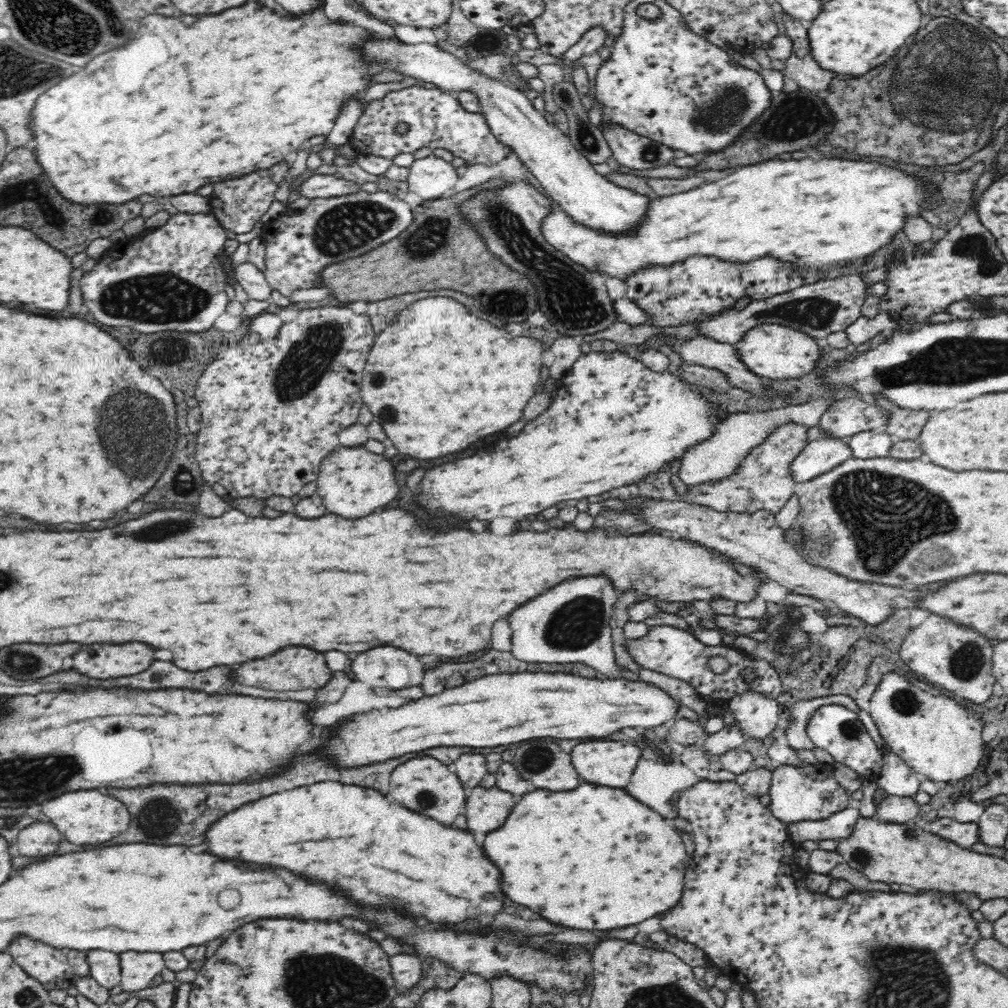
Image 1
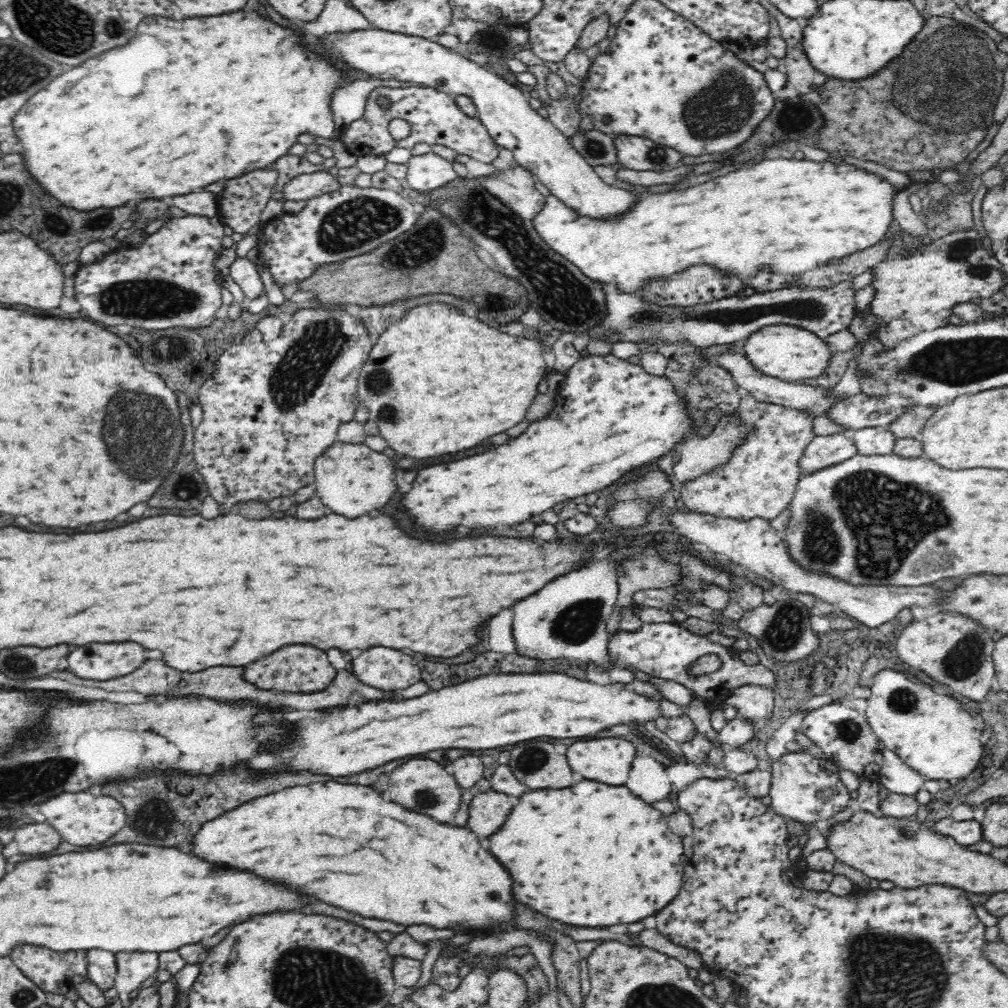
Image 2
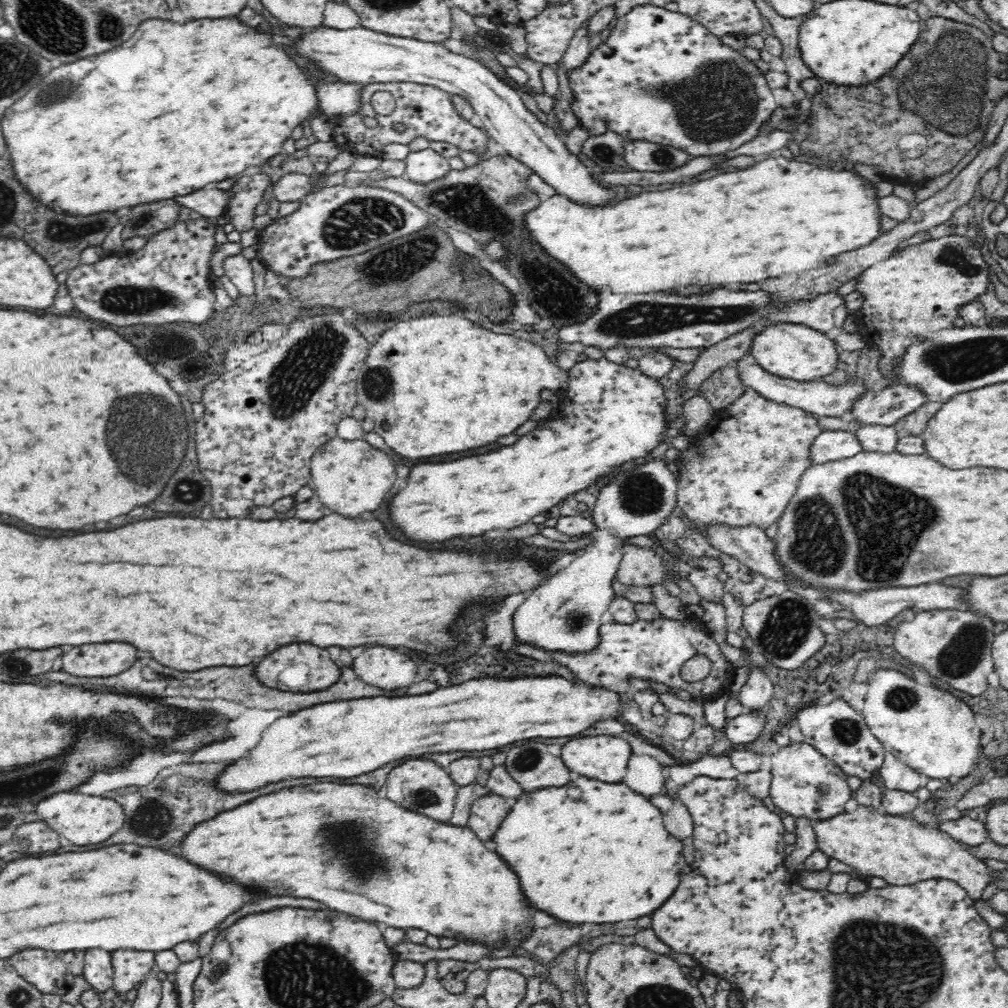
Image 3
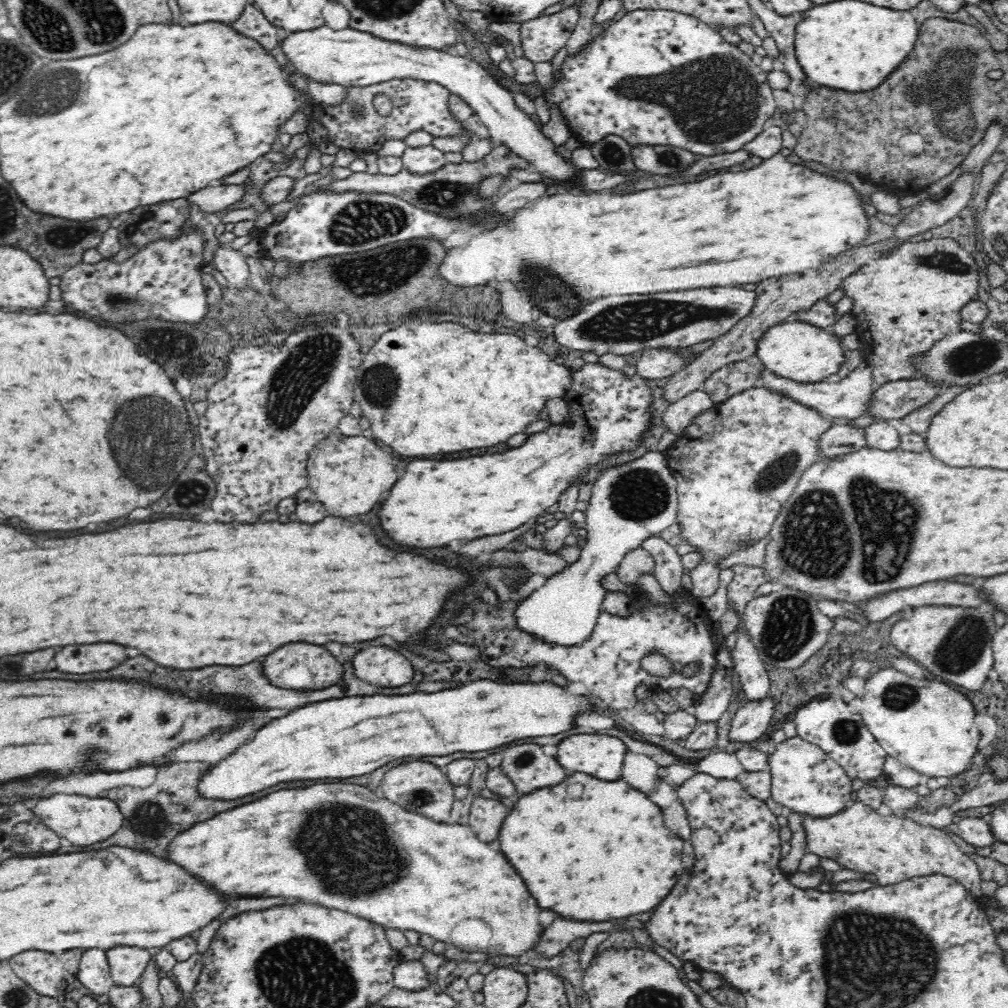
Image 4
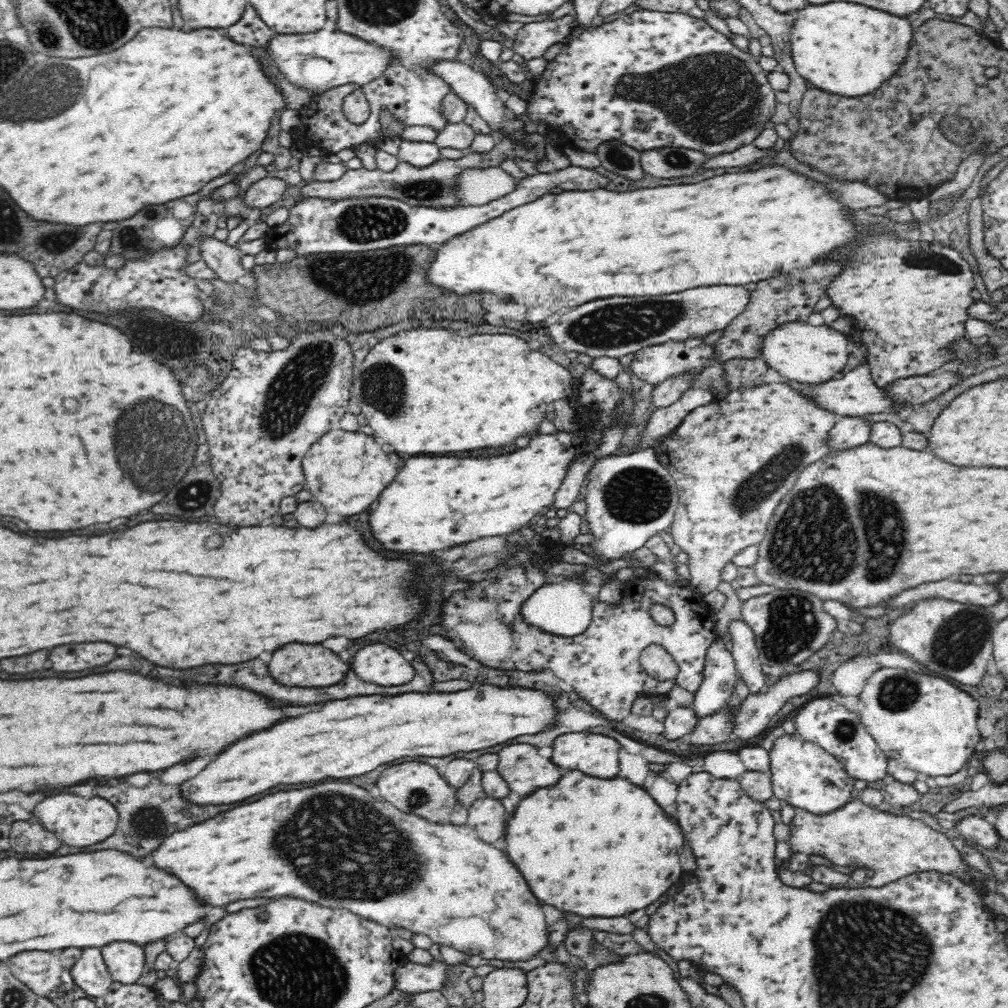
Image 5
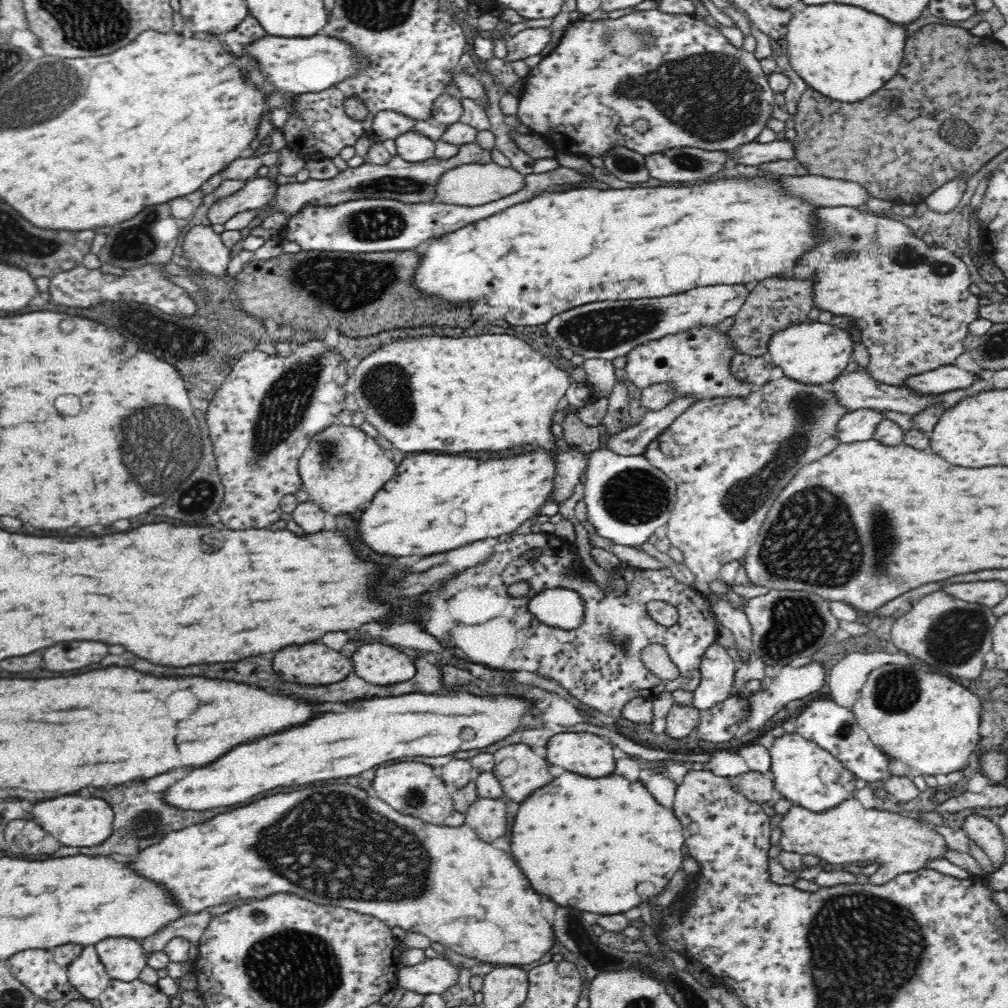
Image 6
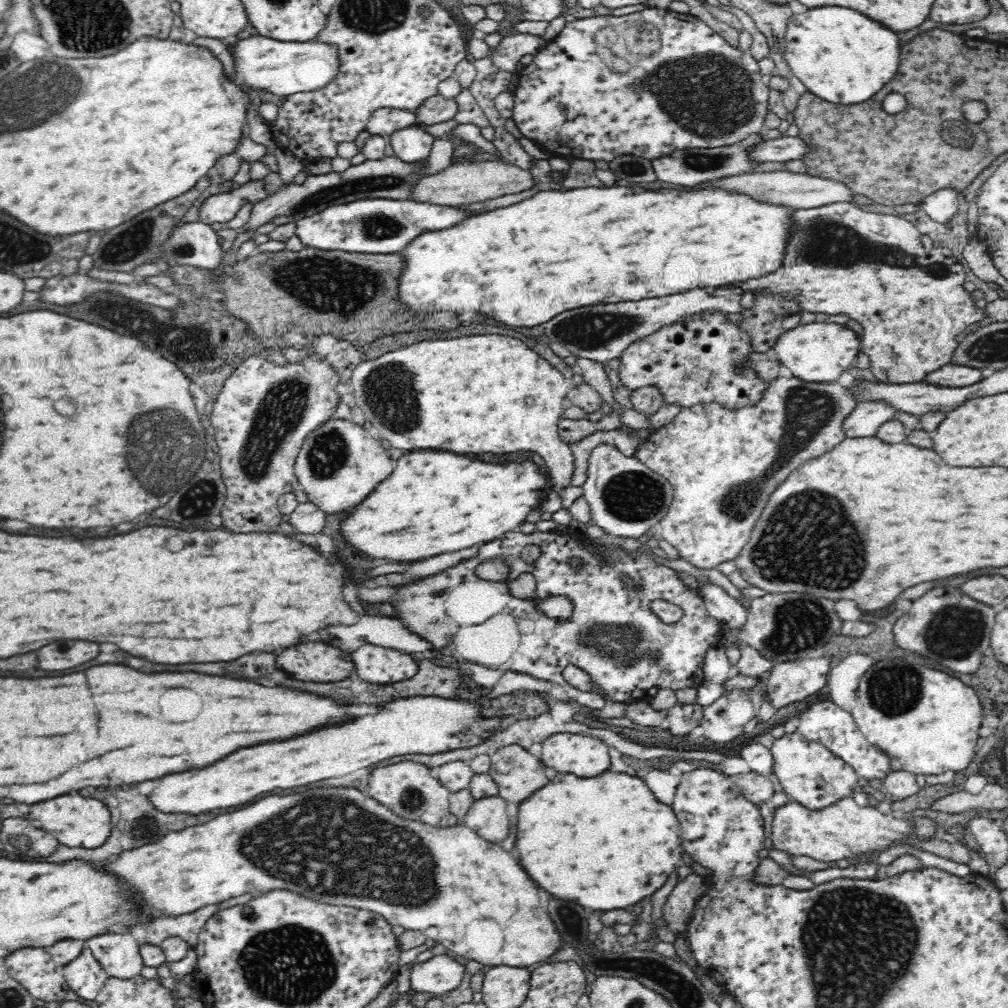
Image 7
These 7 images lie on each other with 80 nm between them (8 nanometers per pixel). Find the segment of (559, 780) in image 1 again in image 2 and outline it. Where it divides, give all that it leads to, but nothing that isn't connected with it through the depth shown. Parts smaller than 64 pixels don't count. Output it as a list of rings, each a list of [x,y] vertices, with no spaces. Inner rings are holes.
[[[520,742],[518,746],[514,746],[510,750],[511,760],[510,768],[513,774],[520,782],[528,782],[528,786],[532,790],[538,788],[550,788],[550,790],[562,790],[562,788],[570,788],[574,786],[574,772],[566,760],[564,754],[558,754],[556,748],[548,742]]]

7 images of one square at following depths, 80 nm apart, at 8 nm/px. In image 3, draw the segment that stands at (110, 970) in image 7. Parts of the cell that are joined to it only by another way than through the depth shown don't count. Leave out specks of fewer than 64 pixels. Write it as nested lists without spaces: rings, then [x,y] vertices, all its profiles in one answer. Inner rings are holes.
[[[118,950],[112,954],[114,967],[113,986],[114,992],[122,1000],[126,994],[137,988],[144,978],[148,977],[155,968],[155,953],[152,951]]]

